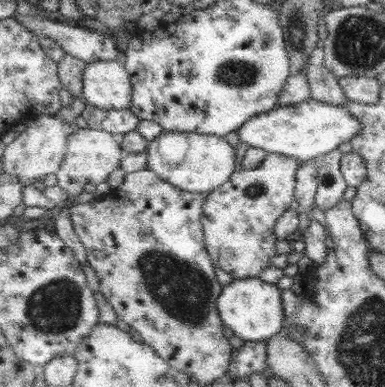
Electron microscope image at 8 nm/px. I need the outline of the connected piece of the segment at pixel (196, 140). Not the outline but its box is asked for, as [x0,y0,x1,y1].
[146,131,237,194]

